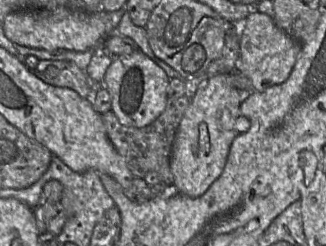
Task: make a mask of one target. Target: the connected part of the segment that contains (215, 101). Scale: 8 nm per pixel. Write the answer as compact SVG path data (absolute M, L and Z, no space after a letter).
M229 74L211 75L197 90L179 124L170 157L174 177L173 190L197 198L202 196L222 174L230 146L237 135L247 131L249 120L240 112L244 93L230 82Z

